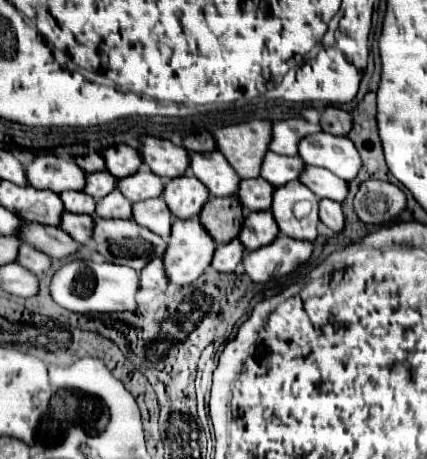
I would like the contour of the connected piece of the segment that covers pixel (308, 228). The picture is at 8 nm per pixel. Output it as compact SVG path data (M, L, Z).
M302 182L274 188L272 214L280 234L298 240L314 240L318 224L318 198Z

